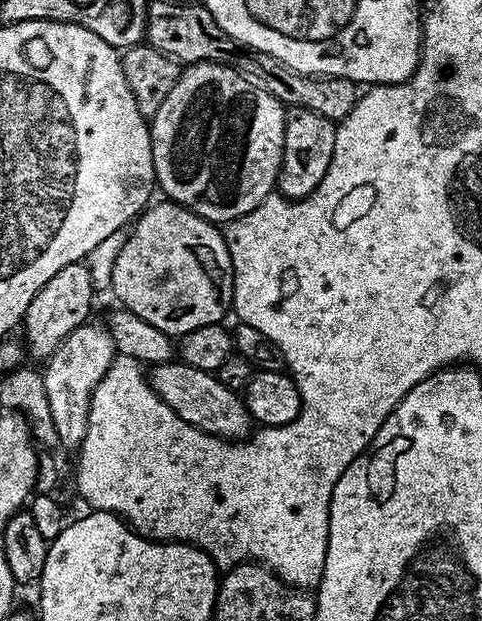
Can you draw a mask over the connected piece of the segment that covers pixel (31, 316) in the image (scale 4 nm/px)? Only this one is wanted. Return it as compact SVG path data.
M77 261L68 267L60 267L60 271L56 271L56 275L52 275L52 279L48 279L40 291L36 291L22 318L20 333L26 336L24 349L29 360L31 357L38 361L34 363L44 363L54 354L56 347L60 347L60 343L64 343L64 339L76 331L76 327L87 324L89 317L86 316L90 313L94 297L96 290L92 287L92 277L88 275L88 267L83 262Z

